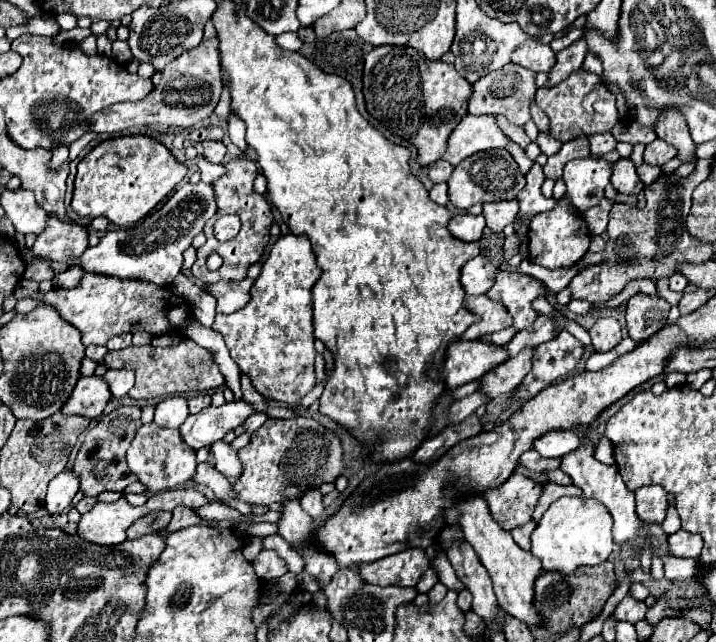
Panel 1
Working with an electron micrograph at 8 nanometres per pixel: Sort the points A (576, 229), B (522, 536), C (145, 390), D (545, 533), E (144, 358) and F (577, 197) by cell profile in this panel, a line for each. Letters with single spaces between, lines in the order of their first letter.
A
B
C E
D
F

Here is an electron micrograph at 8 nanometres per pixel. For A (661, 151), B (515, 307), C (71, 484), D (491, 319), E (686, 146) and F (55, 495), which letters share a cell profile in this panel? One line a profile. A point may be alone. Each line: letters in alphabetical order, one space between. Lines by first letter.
A
B
C F
D
E

